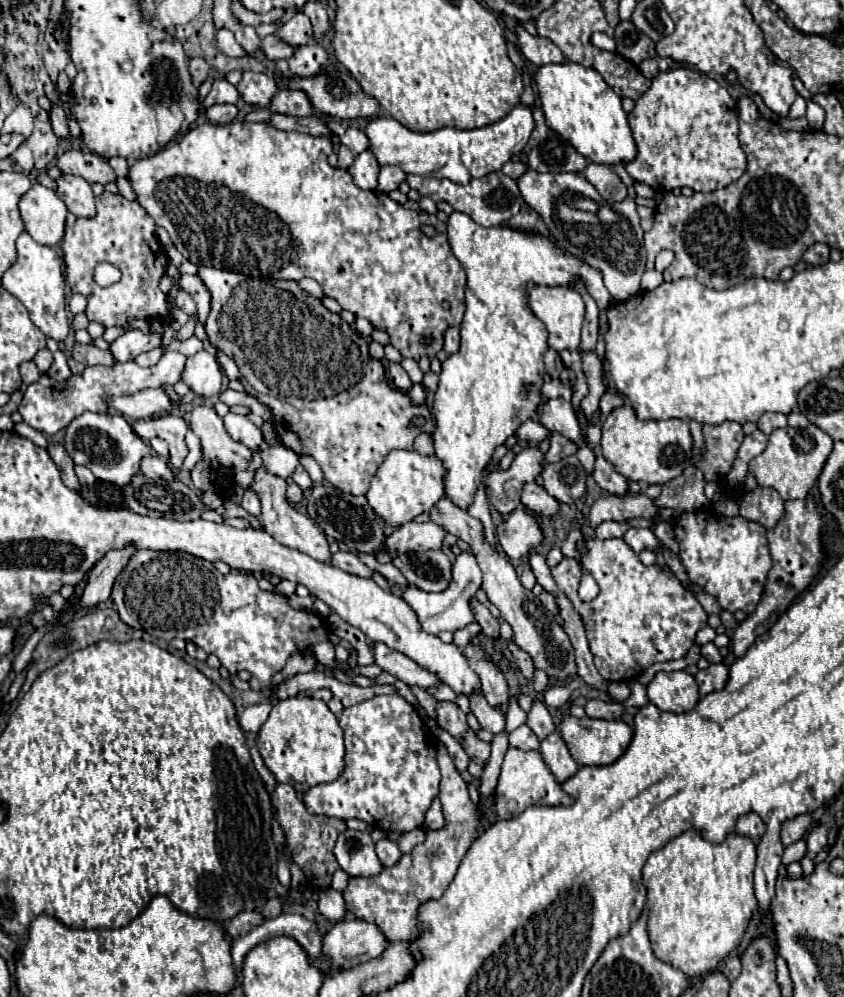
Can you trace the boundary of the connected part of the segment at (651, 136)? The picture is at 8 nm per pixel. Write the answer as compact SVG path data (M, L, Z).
M678 67L666 73L658 73L658 77L652 79L650 89L636 101L634 111L628 115L628 123L632 127L638 155L624 167L634 181L646 183L654 191L690 187L692 191L708 193L734 183L746 169L746 155L738 143L736 99L730 97L726 87L694 69Z

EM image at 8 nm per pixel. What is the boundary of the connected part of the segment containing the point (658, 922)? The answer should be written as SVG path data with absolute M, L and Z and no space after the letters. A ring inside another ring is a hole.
M688 829L654 851L642 869L642 881L648 889L648 929L656 957L682 969L688 977L700 977L718 969L720 961L740 945L748 921L758 907L758 901L754 901L754 865L756 845L740 833L728 833L722 843L710 843L698 829Z

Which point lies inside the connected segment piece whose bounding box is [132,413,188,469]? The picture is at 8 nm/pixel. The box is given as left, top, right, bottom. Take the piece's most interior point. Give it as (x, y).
(172, 428)

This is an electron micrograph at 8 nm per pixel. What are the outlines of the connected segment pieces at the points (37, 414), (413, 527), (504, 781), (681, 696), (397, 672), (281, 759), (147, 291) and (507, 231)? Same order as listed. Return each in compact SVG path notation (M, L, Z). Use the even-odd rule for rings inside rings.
M170 351L164 353L154 365L154 367L138 367L134 361L128 363L116 363L114 367L102 367L102 365L94 365L94 367L86 367L82 375L72 375L66 383L58 385L48 379L46 375L40 377L40 381L32 383L26 393L24 399L18 407L22 419L32 425L38 431L44 431L48 435L58 433L60 429L64 429L74 417L80 417L86 411L94 411L94 413L104 413L106 411L106 403L104 403L104 395L132 395L136 391L148 389L148 387L160 387L164 383L178 383L182 379L182 365L186 363L186 357L182 353Z
M410 521L410 523L402 525L398 531L394 531L394 533L386 539L388 551L376 555L376 559L378 559L380 563L388 563L394 553L442 549L444 535L446 535L446 529L442 529L442 525L438 525L438 523L434 523L434 521L426 521L426 523Z
M508 749L504 763L502 763L502 773L498 779L498 787L494 791L494 803L498 807L498 817L500 819L510 819L516 813L522 813L524 809L532 805L546 805L546 807L556 807L556 805L572 805L574 799L562 789L560 781L550 773L550 767L544 763L540 751L518 751L518 749Z
M686 671L658 673L648 685L648 699L662 711L682 713L700 701L698 685Z
M372 643L372 653L374 661L382 671L388 671L396 679L408 683L408 685L418 685L422 689L436 685L438 677L426 669L422 669L418 663L408 659L406 655L382 645L382 643Z
M316 697L276 701L268 721L258 731L256 747L274 779L278 783L290 783L298 793L338 779L344 769L344 733L328 705Z
M108 191L96 197L96 211L98 215L94 219L76 219L76 223L66 229L62 239L66 283L74 293L82 293L88 299L88 319L98 321L104 327L124 325L130 317L168 319L172 299L158 287L168 261L160 241L154 235L154 219L146 213L146 209L142 209L140 203L130 203L122 195L112 195ZM98 263L118 267L122 279L110 287L100 287L94 281L94 267Z
M454 211L448 219L448 237L468 275L466 313L460 325L460 351L442 363L432 405L436 419L432 437L436 457L448 469L446 495L460 509L468 509L494 449L504 445L518 431L518 425L532 419L542 403L548 333L528 307L528 283L572 287L574 281L582 281L600 309L610 307L610 293L598 269L570 255L542 233L510 227L486 229L466 213Z

